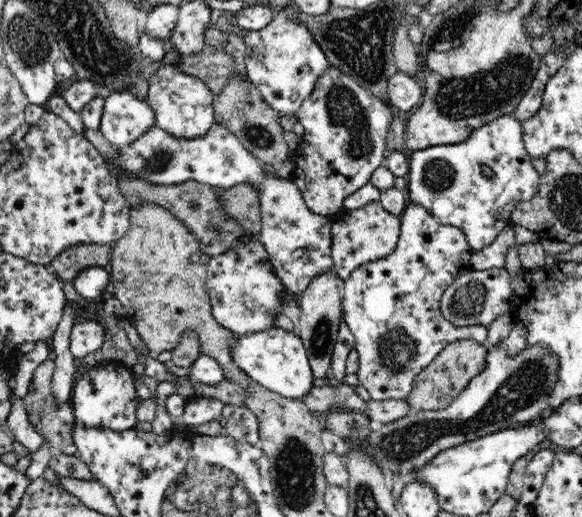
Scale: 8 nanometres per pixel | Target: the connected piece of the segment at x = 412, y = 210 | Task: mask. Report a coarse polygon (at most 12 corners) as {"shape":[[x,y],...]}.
{"shape":[[414,202],[394,251],[342,282],[356,375],[404,400],[440,351],[487,345],[439,306],[465,234]]}

